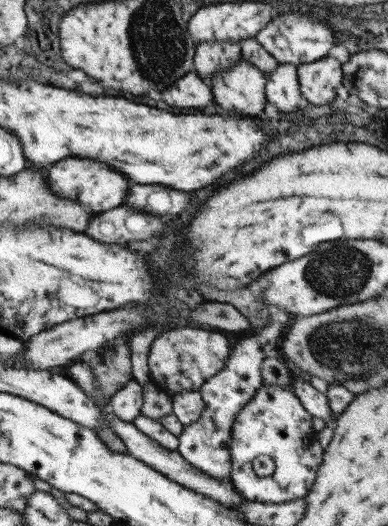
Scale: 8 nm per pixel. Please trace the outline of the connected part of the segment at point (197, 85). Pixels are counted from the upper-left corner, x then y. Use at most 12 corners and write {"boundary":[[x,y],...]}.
{"boundary":[[187,72],[161,95],[181,109],[211,107],[208,83]]}

